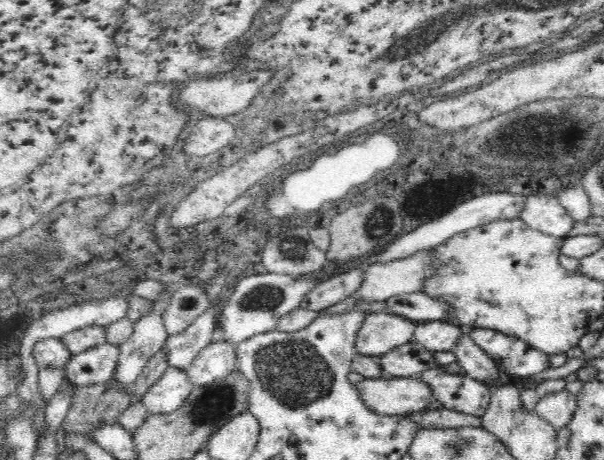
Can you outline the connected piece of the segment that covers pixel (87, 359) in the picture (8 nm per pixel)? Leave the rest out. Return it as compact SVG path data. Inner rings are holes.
M95 345L82 353L72 354L65 369L67 380L78 388L110 382L119 361L119 345Z

